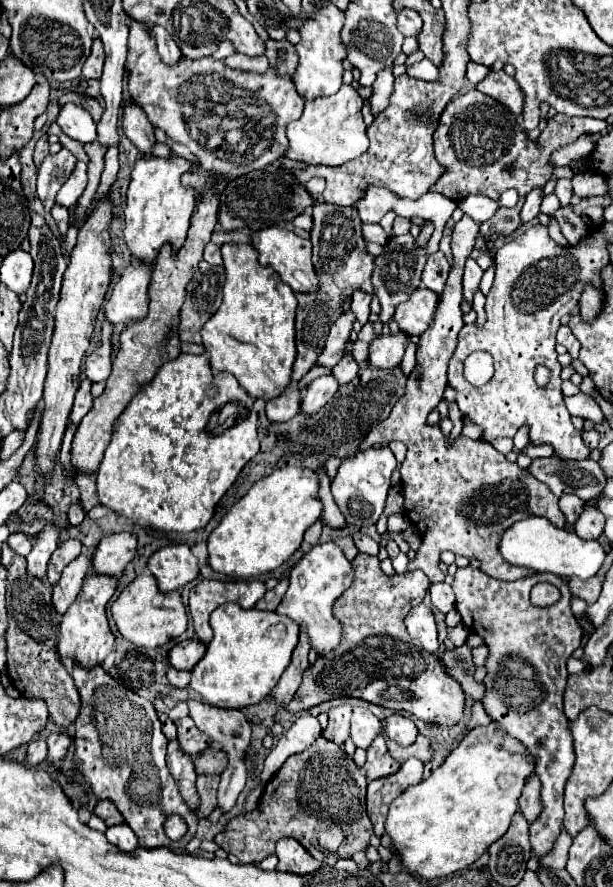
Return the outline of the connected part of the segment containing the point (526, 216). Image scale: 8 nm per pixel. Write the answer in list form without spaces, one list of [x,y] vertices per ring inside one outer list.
[[[533,189],[533,191],[527,195],[527,199],[525,199],[523,207],[521,207],[521,213],[519,213],[519,217],[521,217],[521,225],[525,225],[525,223],[529,223],[531,219],[537,217],[541,199],[543,199],[541,189]]]

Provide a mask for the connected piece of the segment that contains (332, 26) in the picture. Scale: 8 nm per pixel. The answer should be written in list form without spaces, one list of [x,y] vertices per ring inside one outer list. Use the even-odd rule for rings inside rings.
[[[333,3],[317,9],[315,13],[307,15],[299,27],[301,41],[295,45],[295,53],[299,57],[297,69],[291,77],[295,83],[297,93],[301,99],[311,101],[321,95],[333,95],[341,87],[341,77],[343,77],[343,59],[347,57],[347,49],[341,41],[341,27],[345,21],[345,13],[339,11]]]

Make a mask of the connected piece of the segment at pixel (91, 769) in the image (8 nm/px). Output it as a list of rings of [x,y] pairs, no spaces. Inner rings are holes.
[[[73,665],[71,677],[73,677],[79,697],[81,697],[81,711],[75,719],[75,737],[73,737],[77,769],[85,775],[85,779],[91,785],[91,791],[95,793],[97,799],[109,799],[121,811],[121,815],[125,817],[125,823],[133,827],[133,833],[137,835],[141,847],[147,847],[147,849],[169,847],[171,851],[179,853],[195,837],[199,819],[185,805],[185,801],[167,769],[167,763],[165,763],[167,737],[161,731],[161,721],[157,719],[153,703],[149,699],[139,697],[137,693],[121,687],[107,671],[103,671],[101,665],[97,665],[95,669],[85,669],[85,667]],[[169,815],[179,815],[187,823],[187,833],[179,841],[171,841],[163,831],[163,823]]]

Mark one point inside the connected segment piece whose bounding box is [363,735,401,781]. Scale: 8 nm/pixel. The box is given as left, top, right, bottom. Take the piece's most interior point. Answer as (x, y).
(379, 763)

